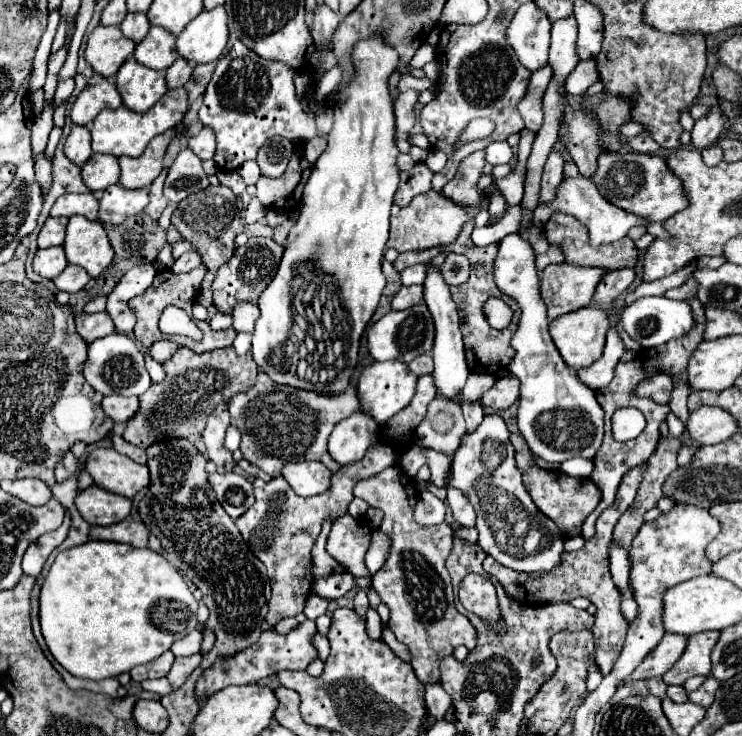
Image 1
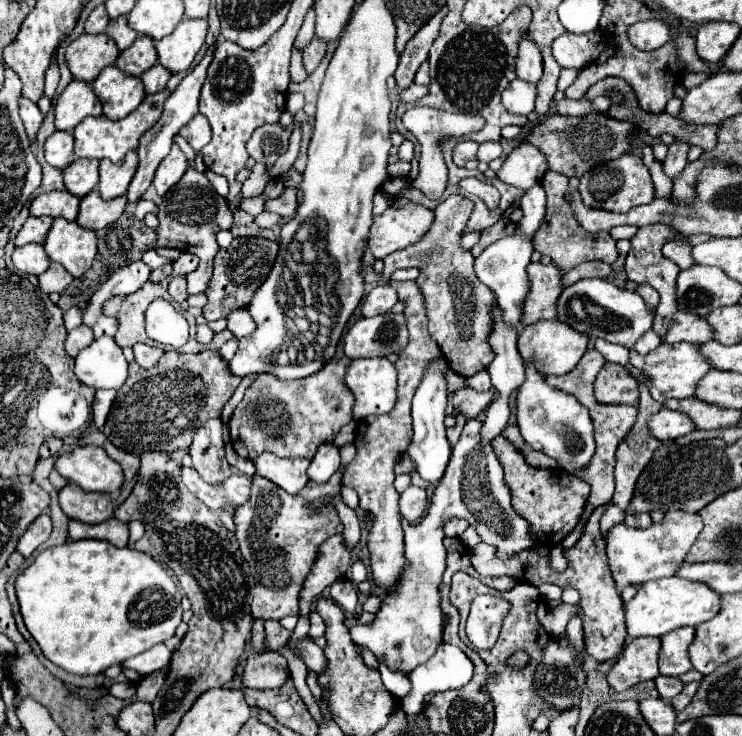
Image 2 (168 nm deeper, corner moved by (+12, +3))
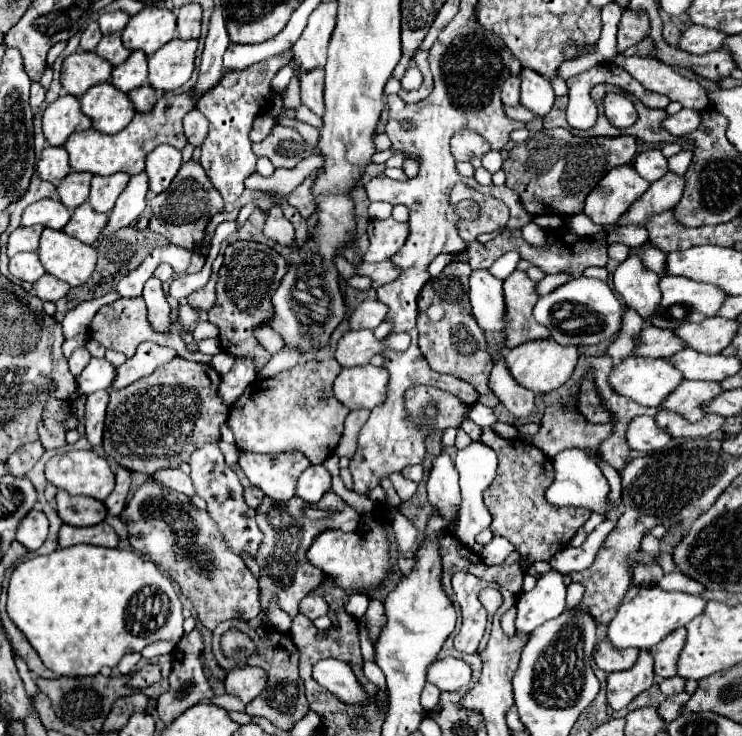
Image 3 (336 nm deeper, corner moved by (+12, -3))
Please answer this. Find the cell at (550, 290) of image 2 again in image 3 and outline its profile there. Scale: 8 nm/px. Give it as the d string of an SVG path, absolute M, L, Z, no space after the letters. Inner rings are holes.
M514 270L504 280L504 346L516 348L528 340L550 338L546 326L540 326L532 318L532 308L538 300L534 292L536 282L532 282L524 272Z

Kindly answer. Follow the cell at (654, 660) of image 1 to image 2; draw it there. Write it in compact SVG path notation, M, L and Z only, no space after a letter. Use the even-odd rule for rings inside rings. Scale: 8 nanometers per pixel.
M634 638L608 672L608 684L620 692L638 682L652 680L658 676L658 654L660 638Z

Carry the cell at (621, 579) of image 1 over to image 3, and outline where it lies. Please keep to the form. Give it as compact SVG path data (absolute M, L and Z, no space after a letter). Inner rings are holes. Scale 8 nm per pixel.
M596 458L596 462L598 462L598 466L600 466L602 474L608 478L608 484L612 486L612 492L610 492L612 500L620 504L620 472L618 472L618 470L614 470L612 466L608 466L608 462L604 462L602 458Z

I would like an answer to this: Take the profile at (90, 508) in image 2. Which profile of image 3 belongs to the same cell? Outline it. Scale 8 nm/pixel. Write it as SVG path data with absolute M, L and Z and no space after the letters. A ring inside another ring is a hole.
M64 490L56 494L56 510L64 524L70 526L94 526L106 516L106 506L100 500L88 496L70 496Z

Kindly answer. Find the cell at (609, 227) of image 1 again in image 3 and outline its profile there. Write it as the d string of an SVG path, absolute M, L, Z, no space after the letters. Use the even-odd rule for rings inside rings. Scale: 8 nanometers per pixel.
M652 148L638 154L634 168L640 176L652 184L667 173L667 159L660 149Z

